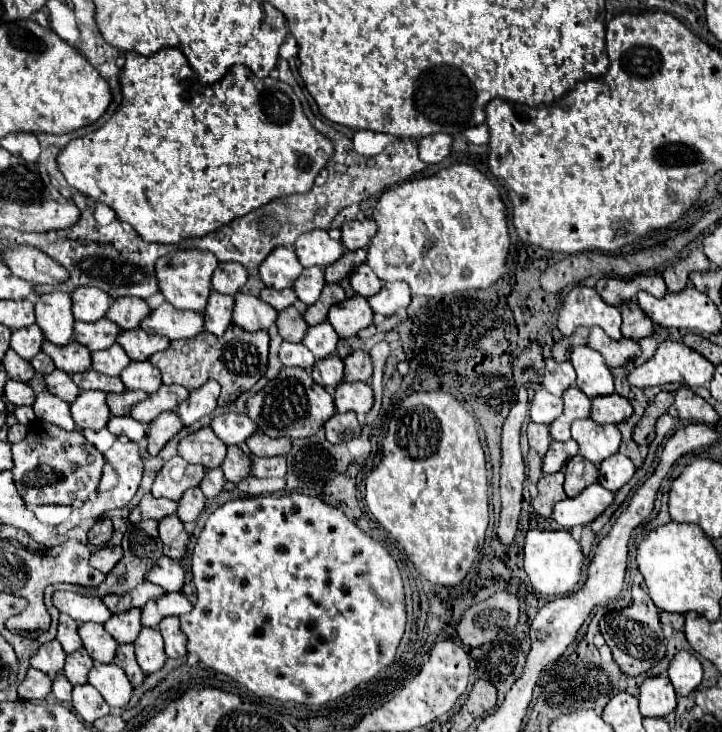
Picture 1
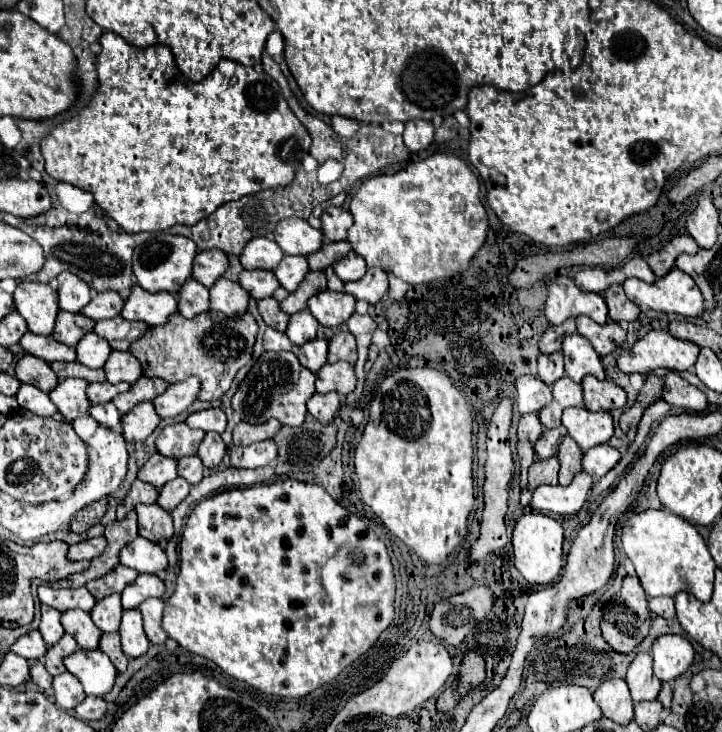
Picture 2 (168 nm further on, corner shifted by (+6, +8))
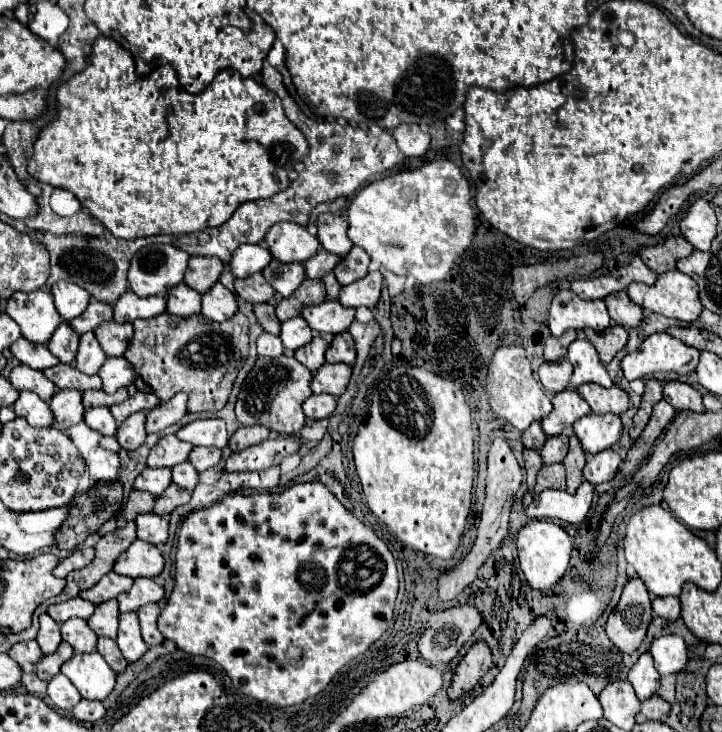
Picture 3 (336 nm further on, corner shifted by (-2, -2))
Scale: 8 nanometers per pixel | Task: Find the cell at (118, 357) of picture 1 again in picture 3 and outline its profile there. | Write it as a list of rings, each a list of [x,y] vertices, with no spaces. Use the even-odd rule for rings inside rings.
[[[94,332],[82,334],[78,354],[76,354],[76,368],[84,374],[98,374],[104,360],[106,360],[106,354],[104,350],[100,350],[100,344],[96,342]]]

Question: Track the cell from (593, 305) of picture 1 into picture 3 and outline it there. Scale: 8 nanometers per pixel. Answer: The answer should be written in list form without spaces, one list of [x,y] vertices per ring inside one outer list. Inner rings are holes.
[[[562,290],[554,296],[550,306],[550,332],[552,336],[560,336],[566,330],[604,330],[608,328],[610,316],[602,300],[582,300],[572,290]]]

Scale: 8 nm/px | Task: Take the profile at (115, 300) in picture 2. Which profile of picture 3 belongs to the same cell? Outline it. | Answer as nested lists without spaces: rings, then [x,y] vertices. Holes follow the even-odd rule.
[[[92,300],[88,304],[88,308],[76,316],[74,320],[70,320],[70,328],[76,332],[76,334],[84,334],[84,332],[90,332],[90,330],[96,330],[96,326],[100,326],[102,320],[112,320],[112,308],[104,302],[98,302],[98,300]]]

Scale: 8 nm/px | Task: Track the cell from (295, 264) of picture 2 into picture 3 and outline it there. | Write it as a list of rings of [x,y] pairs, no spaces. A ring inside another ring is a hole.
[[[272,260],[262,276],[266,278],[266,282],[280,294],[280,296],[290,296],[300,282],[304,280],[304,266],[300,262],[292,262],[292,264],[284,264],[284,262],[276,262]]]

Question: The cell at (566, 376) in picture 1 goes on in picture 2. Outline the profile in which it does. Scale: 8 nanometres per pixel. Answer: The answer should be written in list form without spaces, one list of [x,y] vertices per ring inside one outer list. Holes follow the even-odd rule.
[[[554,352],[554,354],[540,354],[538,356],[538,378],[552,386],[558,378],[564,376],[564,356],[562,352]]]

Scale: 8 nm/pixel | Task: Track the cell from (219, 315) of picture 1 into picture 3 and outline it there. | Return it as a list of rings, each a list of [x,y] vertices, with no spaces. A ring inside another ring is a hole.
[[[180,282],[180,286],[172,286],[166,294],[166,312],[176,316],[192,316],[200,314],[200,294]]]

